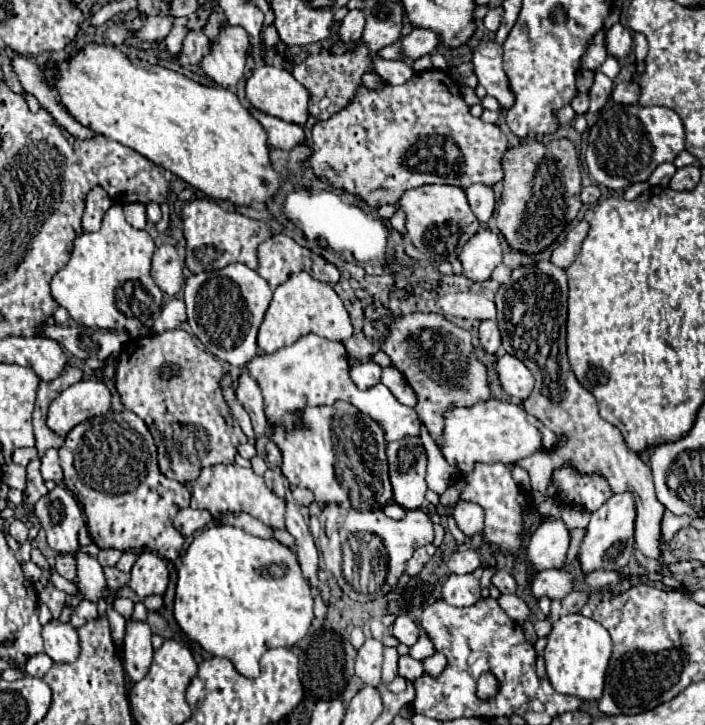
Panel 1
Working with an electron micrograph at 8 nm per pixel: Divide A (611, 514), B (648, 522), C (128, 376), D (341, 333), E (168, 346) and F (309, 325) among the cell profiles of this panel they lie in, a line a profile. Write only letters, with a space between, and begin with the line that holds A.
A
B
C E
D F

